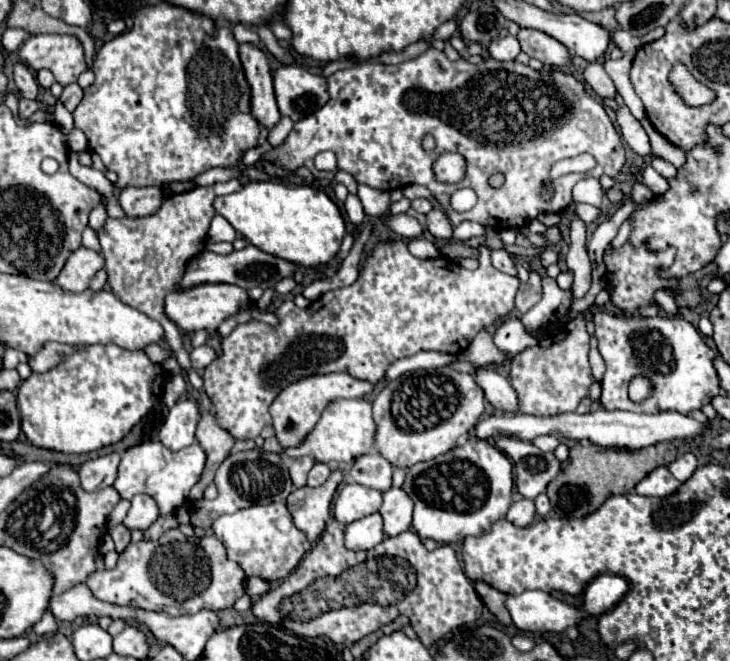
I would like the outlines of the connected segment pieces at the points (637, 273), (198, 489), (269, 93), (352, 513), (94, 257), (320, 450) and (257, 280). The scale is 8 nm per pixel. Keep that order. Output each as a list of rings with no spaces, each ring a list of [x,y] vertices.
[[[630,243],[622,245],[620,249],[606,249],[604,261],[606,261],[606,281],[612,283],[610,289],[610,297],[614,301],[616,307],[620,307],[624,313],[640,313],[640,315],[656,315],[658,313],[658,305],[654,303],[652,293],[656,289],[674,289],[676,287],[676,279],[660,279],[656,275],[658,267],[668,267],[674,261],[676,249],[666,249],[664,253],[650,253],[644,247],[634,249]]]
[[[202,413],[200,423],[198,423],[198,431],[196,431],[196,439],[198,443],[204,447],[208,459],[206,459],[206,467],[202,473],[202,479],[192,487],[190,491],[190,499],[202,499],[204,489],[214,481],[214,473],[220,467],[220,463],[228,457],[228,453],[234,447],[234,437],[230,433],[226,433],[218,423],[216,417],[212,413]]]
[[[240,43],[240,61],[252,87],[252,115],[262,127],[272,129],[280,121],[274,101],[274,79],[268,53],[254,43]]]
[[[356,483],[344,485],[334,503],[334,517],[348,525],[356,519],[362,519],[370,513],[376,513],[382,505],[382,493],[376,489],[368,489]]]
[[[80,247],[68,257],[64,269],[54,279],[54,285],[58,285],[60,289],[66,289],[70,293],[82,293],[88,287],[90,277],[102,267],[104,267],[102,255],[98,255],[92,249]]]
[[[334,399],[326,405],[318,423],[304,437],[302,445],[286,449],[286,447],[278,445],[276,437],[270,437],[264,441],[262,449],[272,451],[272,453],[280,453],[280,455],[288,455],[292,459],[302,457],[302,455],[310,455],[312,459],[316,459],[320,463],[330,463],[330,461],[350,463],[352,459],[368,453],[374,447],[374,429],[376,429],[376,425],[372,421],[372,405],[368,399]]]
[[[246,245],[244,249],[234,251],[230,255],[218,255],[218,253],[212,253],[212,251],[202,251],[200,255],[196,255],[188,263],[184,279],[182,279],[180,285],[182,287],[194,287],[194,285],[200,285],[200,283],[232,283],[232,285],[238,285],[242,289],[252,289],[252,287],[270,289],[280,279],[292,277],[298,269],[300,267],[294,265],[292,261],[286,261],[286,259],[274,257],[270,253],[264,253],[254,245]]]

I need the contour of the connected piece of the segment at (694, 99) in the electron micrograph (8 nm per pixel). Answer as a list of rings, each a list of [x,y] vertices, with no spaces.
[[[674,65],[672,73],[670,73],[670,81],[676,87],[676,91],[684,97],[686,105],[704,105],[710,103],[714,99],[714,91],[710,91],[708,87],[704,87],[702,83],[698,83],[684,65]]]

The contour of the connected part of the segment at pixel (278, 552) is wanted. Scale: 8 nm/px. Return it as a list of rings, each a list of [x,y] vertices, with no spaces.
[[[286,503],[252,505],[230,515],[222,515],[212,523],[212,531],[224,543],[228,557],[236,561],[248,577],[256,575],[270,583],[280,583],[278,579],[286,579],[300,563],[304,553],[312,547],[306,533],[294,525]]]

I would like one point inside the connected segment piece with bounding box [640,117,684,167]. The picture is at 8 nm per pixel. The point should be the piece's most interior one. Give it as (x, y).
(664, 148)

